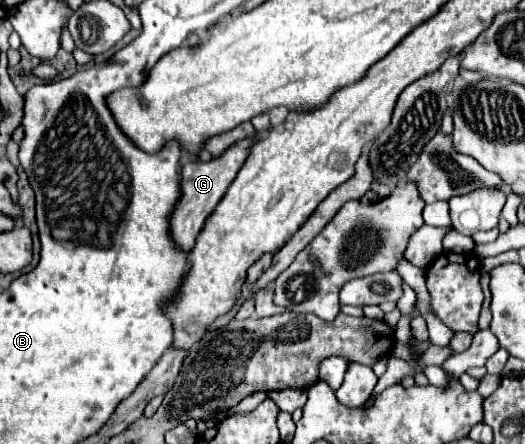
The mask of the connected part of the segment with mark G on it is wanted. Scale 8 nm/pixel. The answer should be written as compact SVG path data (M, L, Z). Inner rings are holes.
M256 136L254 138L244 138L242 142L236 142L234 146L230 146L230 150L226 150L226 154L220 154L220 156L208 160L208 162L198 162L196 160L196 162L190 162L182 168L182 198L180 198L178 206L174 208L174 212L170 216L172 238L182 250L192 250L194 248L196 236L204 228L206 218L214 212L218 202L224 198L228 186L232 184L238 170L246 162L246 158L250 154L250 146L254 142L256 142Z

